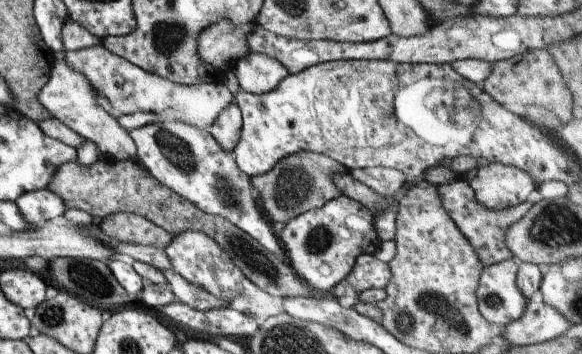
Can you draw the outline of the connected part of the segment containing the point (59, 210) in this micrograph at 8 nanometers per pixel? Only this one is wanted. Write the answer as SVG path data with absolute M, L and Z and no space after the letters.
M46 188L43 190L23 193L16 201L19 212L22 214L24 221L31 225L42 225L64 215L67 205L64 200L53 191Z

